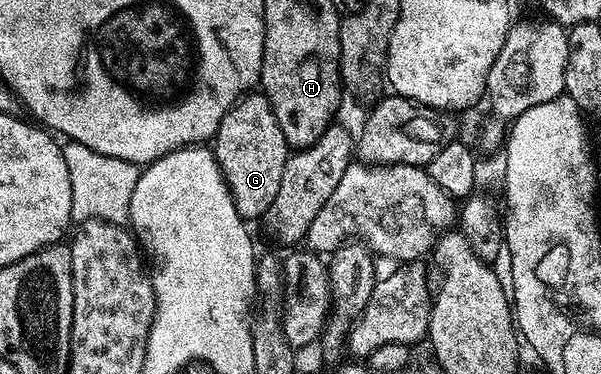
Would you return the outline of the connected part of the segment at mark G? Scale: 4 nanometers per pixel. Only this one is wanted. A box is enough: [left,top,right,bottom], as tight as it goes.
[215,93,291,223]

